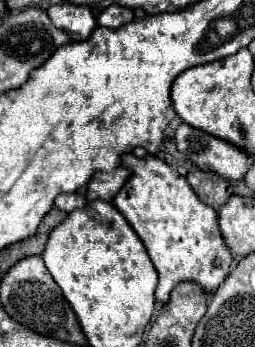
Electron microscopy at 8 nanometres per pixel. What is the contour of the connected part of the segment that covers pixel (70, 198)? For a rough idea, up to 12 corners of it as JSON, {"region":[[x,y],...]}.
{"region":[[62,193],[54,205],[70,213],[88,203],[80,193]]}

